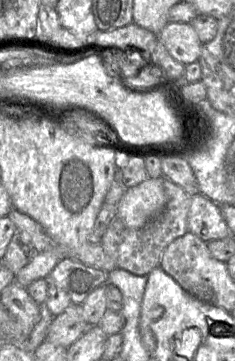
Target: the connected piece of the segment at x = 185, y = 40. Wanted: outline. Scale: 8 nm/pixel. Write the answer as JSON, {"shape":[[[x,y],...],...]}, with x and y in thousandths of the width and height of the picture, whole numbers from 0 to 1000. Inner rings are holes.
{"shape":[[[715,61],[672,108],[723,152],[779,180],[847,166],[860,119],[813,64]]]}

